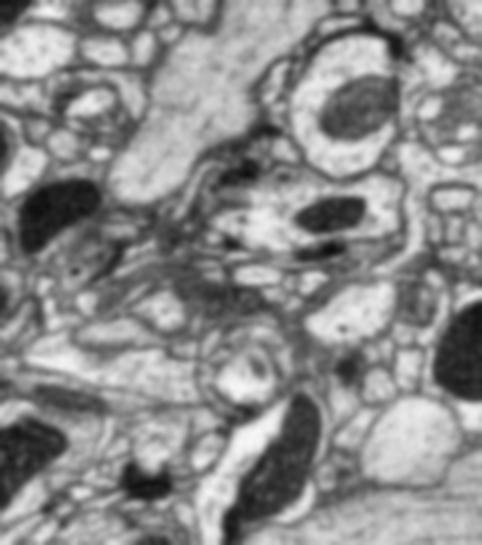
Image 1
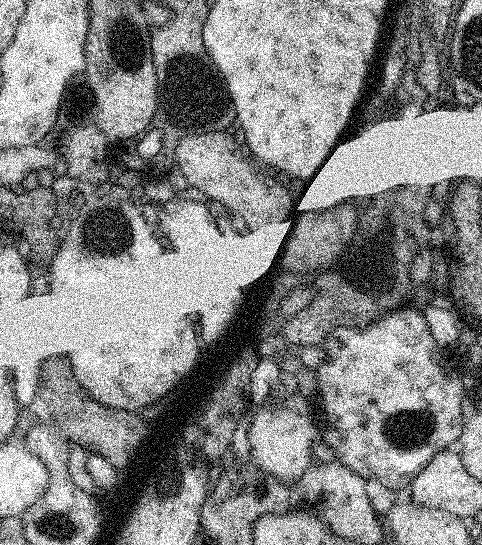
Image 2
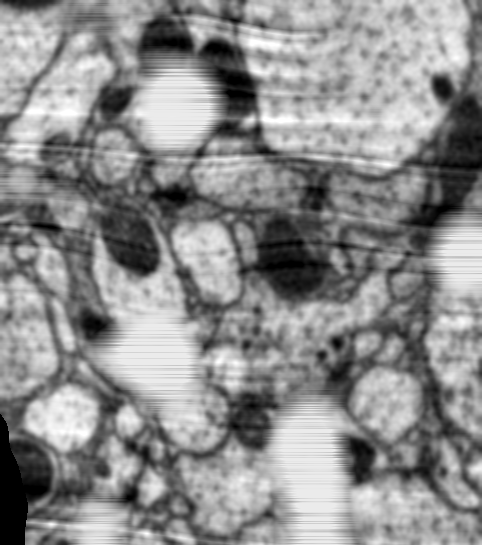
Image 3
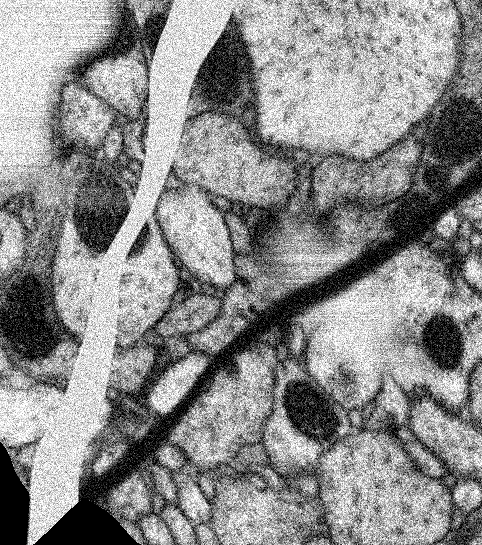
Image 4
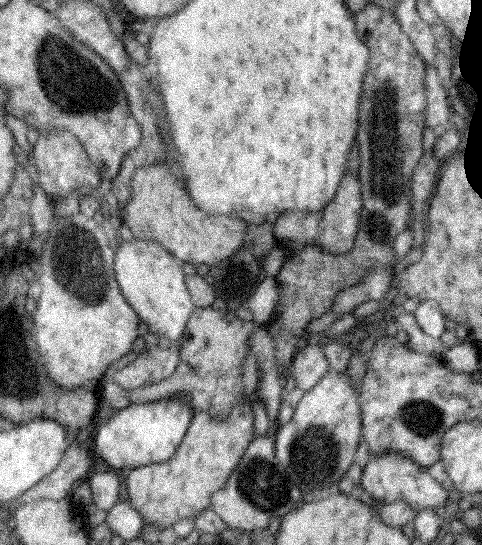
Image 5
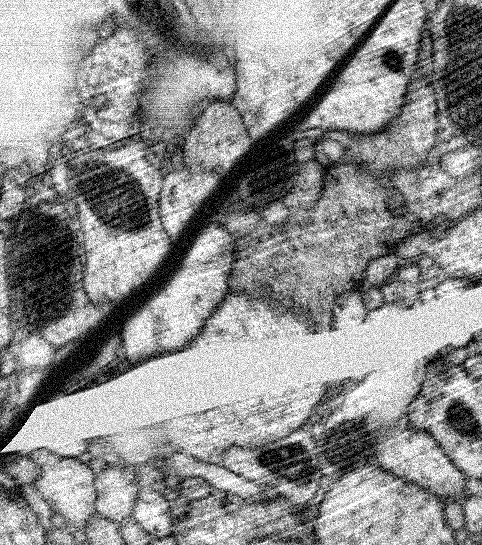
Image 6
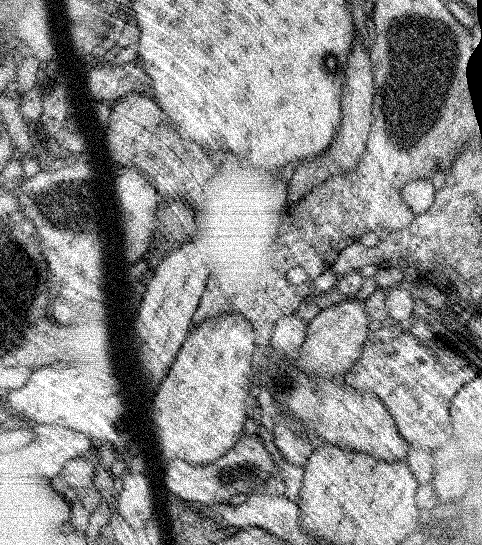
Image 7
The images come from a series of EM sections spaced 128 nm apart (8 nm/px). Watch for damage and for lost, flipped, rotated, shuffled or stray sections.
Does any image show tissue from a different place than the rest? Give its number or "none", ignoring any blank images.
1

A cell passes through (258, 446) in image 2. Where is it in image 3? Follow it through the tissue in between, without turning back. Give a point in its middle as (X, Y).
(388, 402)

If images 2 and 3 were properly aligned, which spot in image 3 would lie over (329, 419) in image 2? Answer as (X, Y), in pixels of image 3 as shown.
(425, 380)

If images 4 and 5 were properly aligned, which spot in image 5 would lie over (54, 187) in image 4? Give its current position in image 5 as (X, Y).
(36, 245)

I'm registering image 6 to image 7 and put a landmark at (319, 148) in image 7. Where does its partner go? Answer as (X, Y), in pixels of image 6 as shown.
(365, 120)

